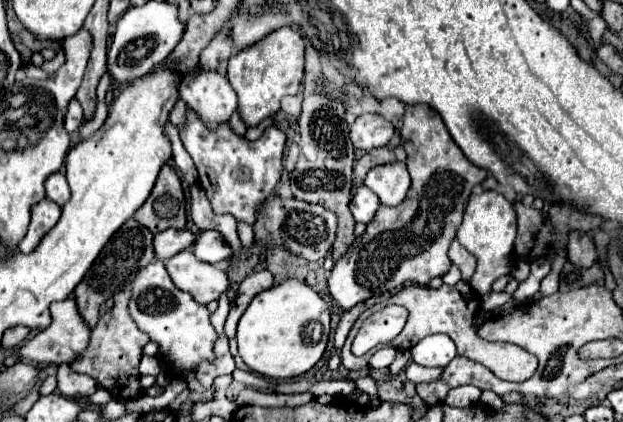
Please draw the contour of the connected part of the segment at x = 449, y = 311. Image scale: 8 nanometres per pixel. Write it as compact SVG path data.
M408 285L408 287L404 287L402 291L394 293L394 295L390 297L390 301L377 303L370 307L370 309L366 309L366 311L358 317L358 321L354 323L354 327L352 327L348 339L346 339L346 343L344 343L344 347L342 347L340 357L342 357L342 365L344 365L346 369L352 369L352 371L354 371L354 369L364 369L364 367L368 365L368 359L370 359L370 355L372 355L374 351L366 353L366 355L362 355L362 357L356 357L350 347L352 347L352 341L354 341L354 337L356 337L362 321L380 310L386 303L396 303L396 305L402 305L402 307L408 309L406 327L404 327L404 331L402 331L402 333L396 337L396 341L394 341L394 349L398 349L398 351L412 349L412 347L414 347L420 339L424 339L426 335L446 333L446 335L450 335L450 339L456 343L458 355L468 357L468 359L474 359L474 361L486 365L486 367L488 367L490 371L494 371L496 377L500 377L500 379L506 379L506 381L526 381L526 379L528 379L530 375L534 375L534 371L536 371L538 361L536 361L536 357L534 357L532 353L528 353L526 349L522 349L522 347L518 347L518 345L510 345L510 343L488 343L488 341L482 341L482 339L478 337L478 333L476 333L476 327L474 327L474 313L478 311L478 297L474 295L474 305L472 305L472 301L468 301L466 295L464 295L458 287L450 287L450 285L442 285L440 289L430 289L430 287L420 287L420 285Z

